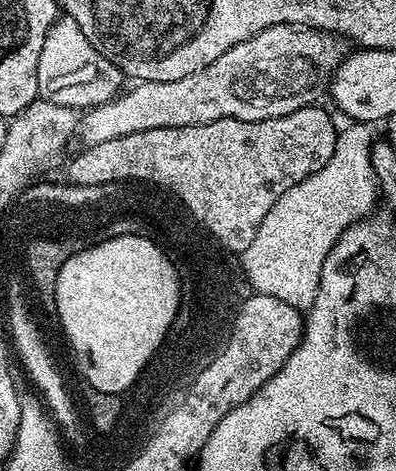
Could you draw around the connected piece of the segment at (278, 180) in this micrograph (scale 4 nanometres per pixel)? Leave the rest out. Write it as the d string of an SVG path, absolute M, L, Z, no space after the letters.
M320 105L303 107L286 117L274 117L266 121L238 121L220 119L192 127L150 128L126 136L114 137L101 144L87 146L82 155L76 155L66 167L66 177L74 177L78 186L99 189L103 183L120 183L123 179L141 179L144 183L157 183L165 192L176 188L187 199L192 209L208 223L208 227L220 236L229 247L242 248L255 239L258 227L274 209L274 201L282 197L294 185L309 179L318 169L330 161L336 148L338 127L320 108Z

